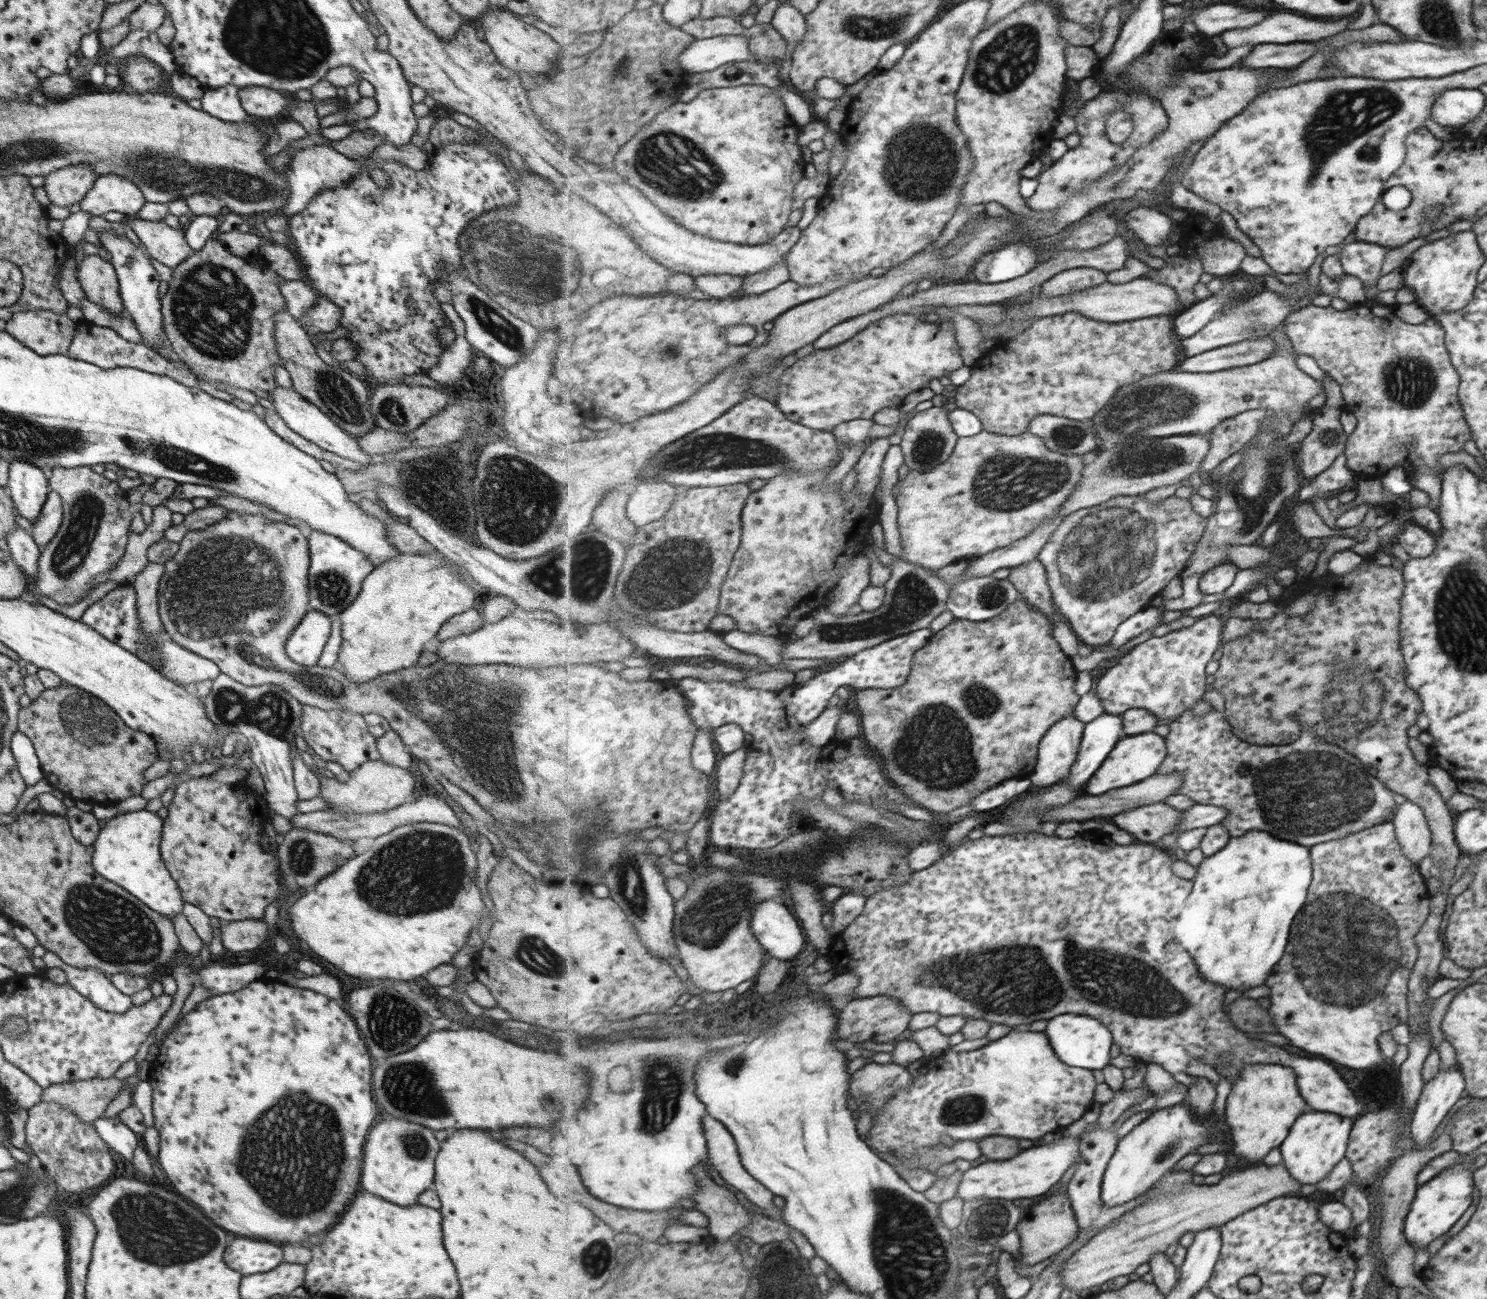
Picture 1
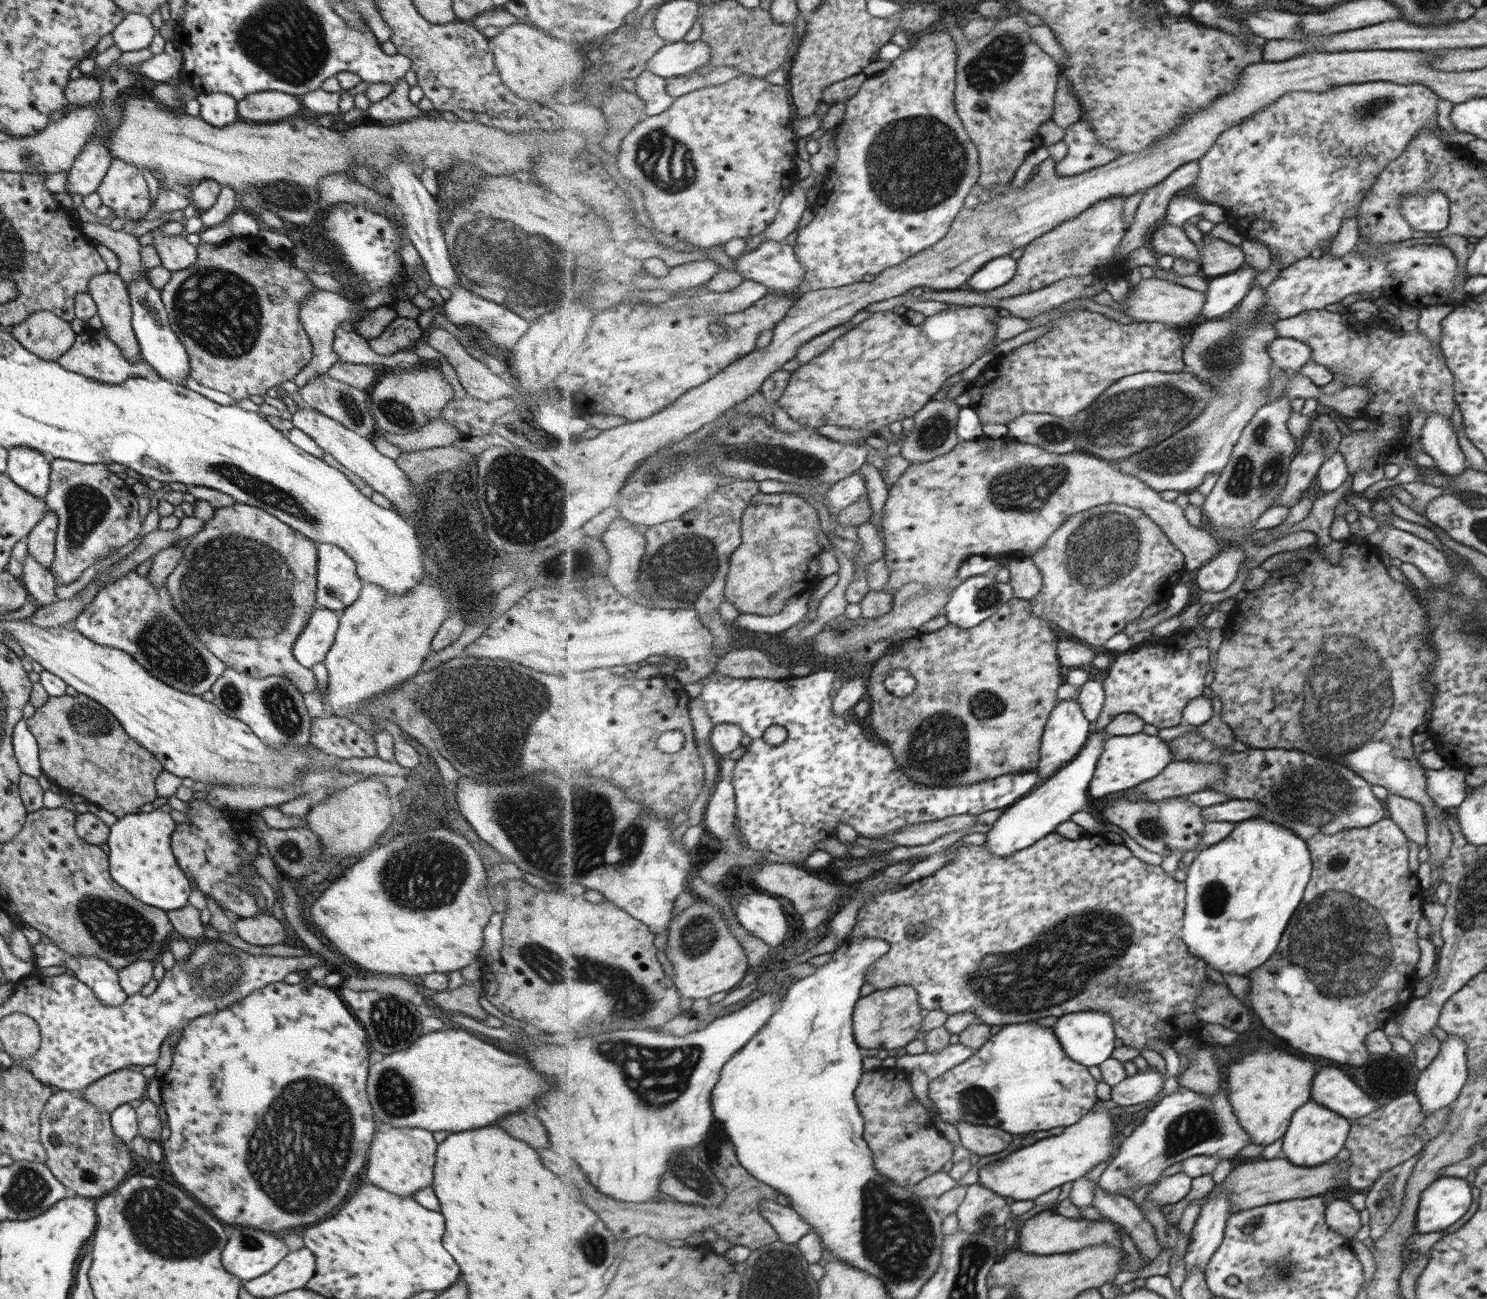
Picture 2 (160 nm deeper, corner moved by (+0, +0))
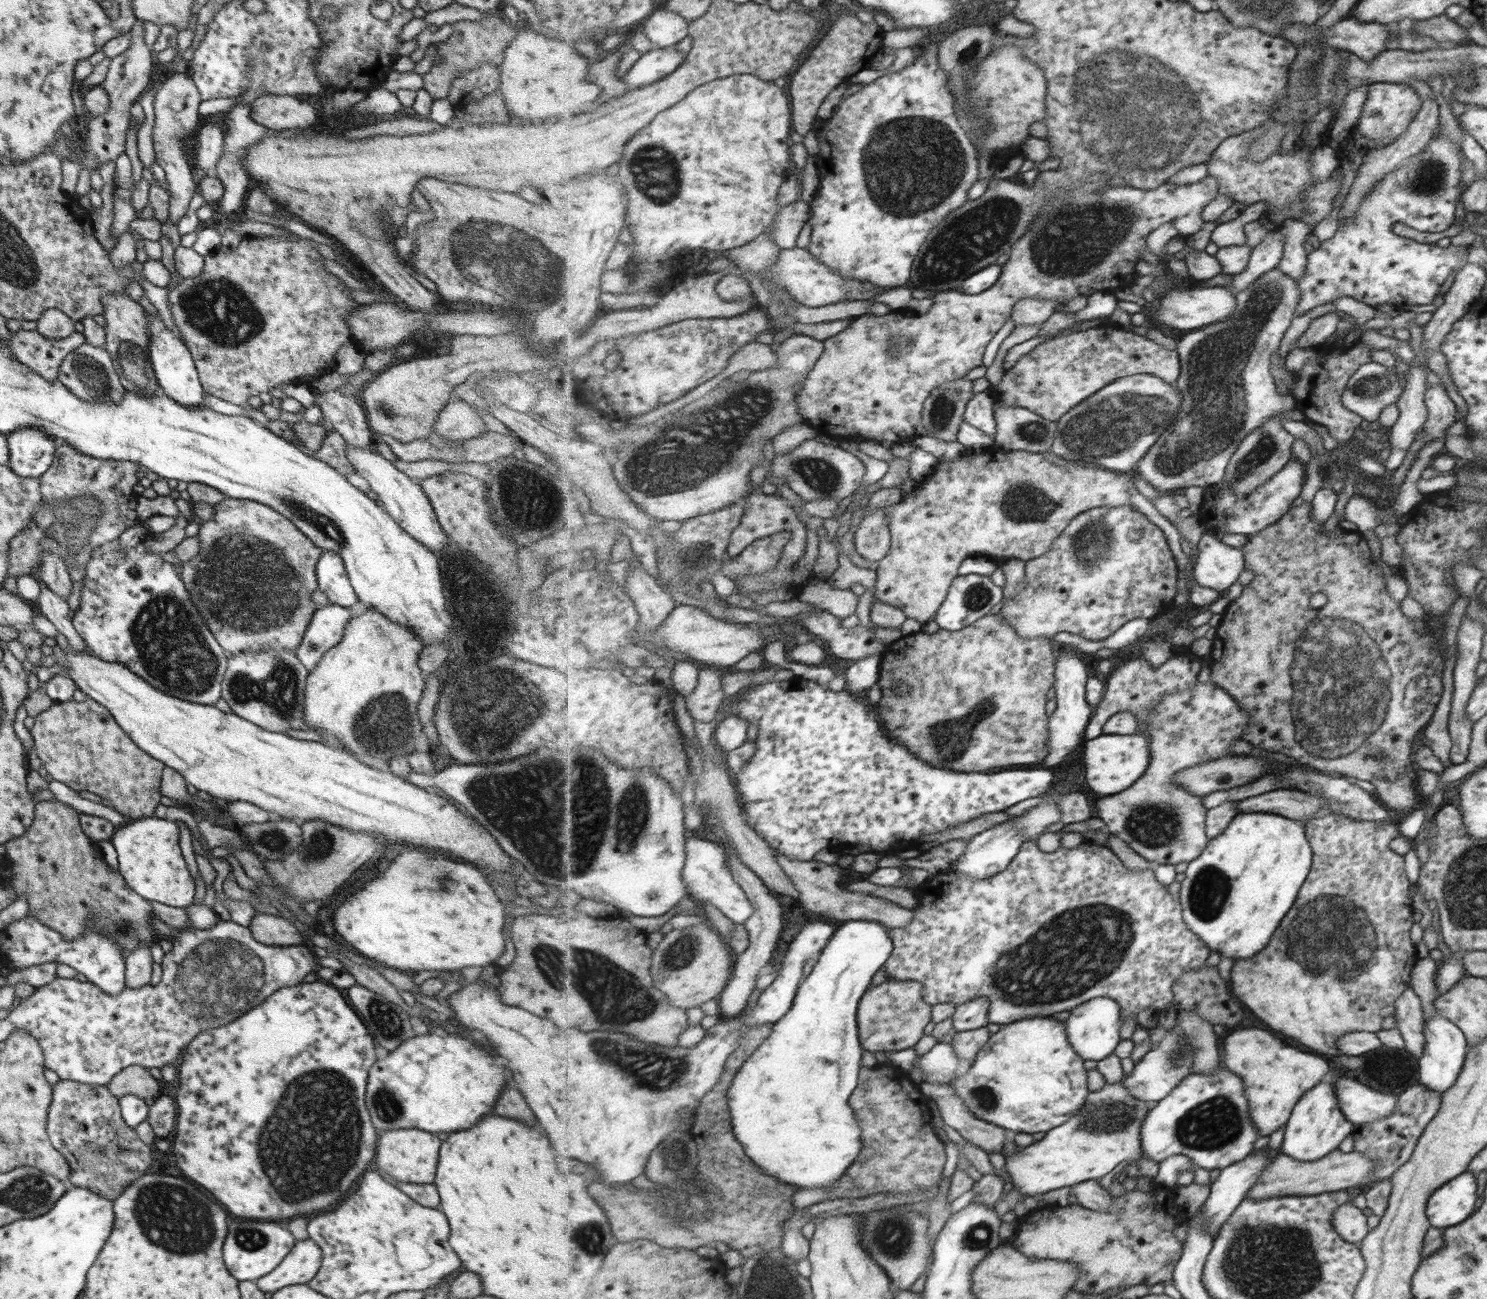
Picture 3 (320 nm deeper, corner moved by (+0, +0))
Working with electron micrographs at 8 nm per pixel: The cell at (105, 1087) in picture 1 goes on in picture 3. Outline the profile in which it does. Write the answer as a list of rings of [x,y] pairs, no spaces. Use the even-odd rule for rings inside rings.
[[[140,1065],[127,1066],[107,1084],[116,1098],[136,1095],[143,1099],[158,1097],[163,1086],[163,1081],[154,1078],[145,1066]]]

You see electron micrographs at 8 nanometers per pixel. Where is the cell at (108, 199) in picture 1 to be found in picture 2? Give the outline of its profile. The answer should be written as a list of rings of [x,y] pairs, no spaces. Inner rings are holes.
[[[119,158],[113,159],[96,192],[115,217],[133,222],[145,219],[152,204],[142,169]]]

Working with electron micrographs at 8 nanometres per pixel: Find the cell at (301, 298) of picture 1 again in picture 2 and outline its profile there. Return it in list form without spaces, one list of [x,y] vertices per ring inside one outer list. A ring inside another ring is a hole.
[[[316,290],[312,295],[308,295],[304,299],[299,312],[302,319],[305,331],[310,335],[312,348],[312,361],[307,365],[304,373],[298,374],[293,378],[293,382],[298,386],[304,386],[315,375],[326,374],[327,371],[337,361],[337,355],[333,352],[333,338],[335,337],[335,330],[343,325],[343,322],[351,322],[354,325],[358,320],[363,318],[363,315],[368,314],[368,311],[357,311],[354,300],[348,300],[347,296],[340,296],[338,294]]]

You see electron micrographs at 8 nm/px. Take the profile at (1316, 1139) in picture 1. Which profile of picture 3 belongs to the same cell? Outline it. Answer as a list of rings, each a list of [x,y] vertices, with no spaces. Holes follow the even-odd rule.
[[[1330,1080],[1320,1082],[1316,1090],[1308,1090],[1308,1094],[1300,1098],[1300,1106],[1296,1106],[1291,1115],[1292,1122],[1288,1122],[1288,1126],[1284,1125],[1284,1138],[1279,1152],[1300,1161],[1313,1161],[1326,1157],[1338,1149],[1342,1140],[1352,1132],[1352,1121],[1346,1120],[1340,1100],[1337,1094],[1334,1094],[1334,1084]]]

